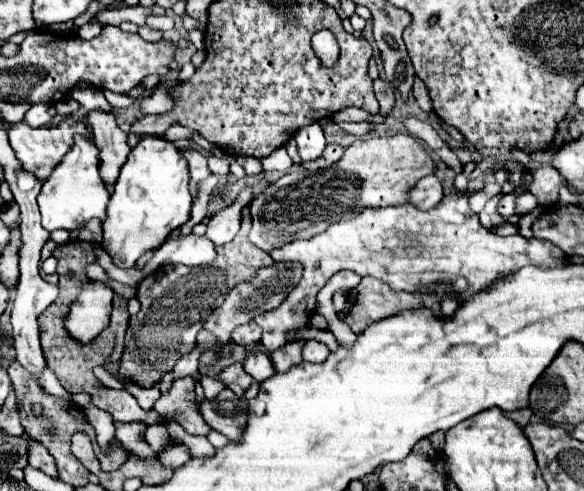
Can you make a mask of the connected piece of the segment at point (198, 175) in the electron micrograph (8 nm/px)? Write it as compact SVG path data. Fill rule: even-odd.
M187 149L183 151L183 157L187 159L187 165L189 165L189 175L191 175L191 181L197 183L205 177L211 175L209 167L207 167L207 157L203 153L199 153L197 149Z

